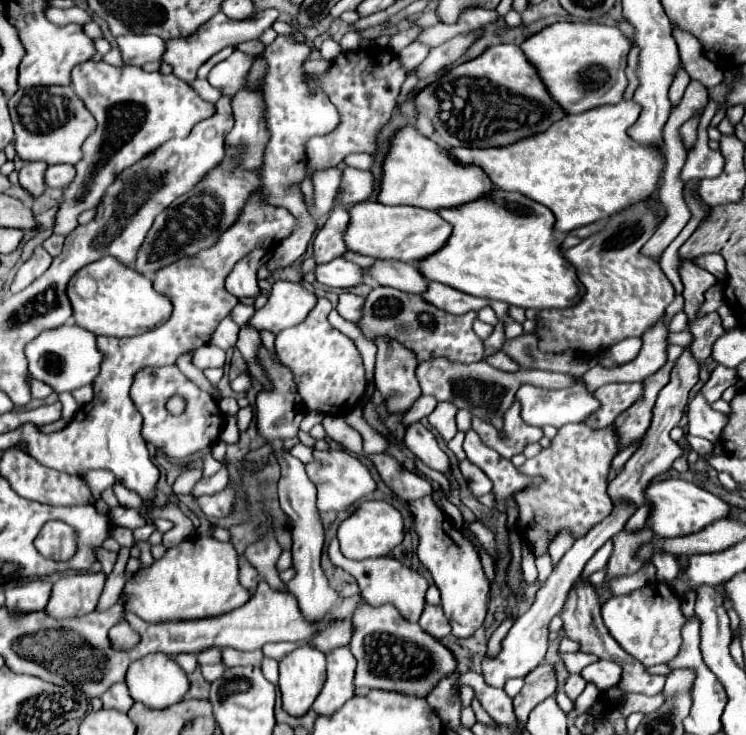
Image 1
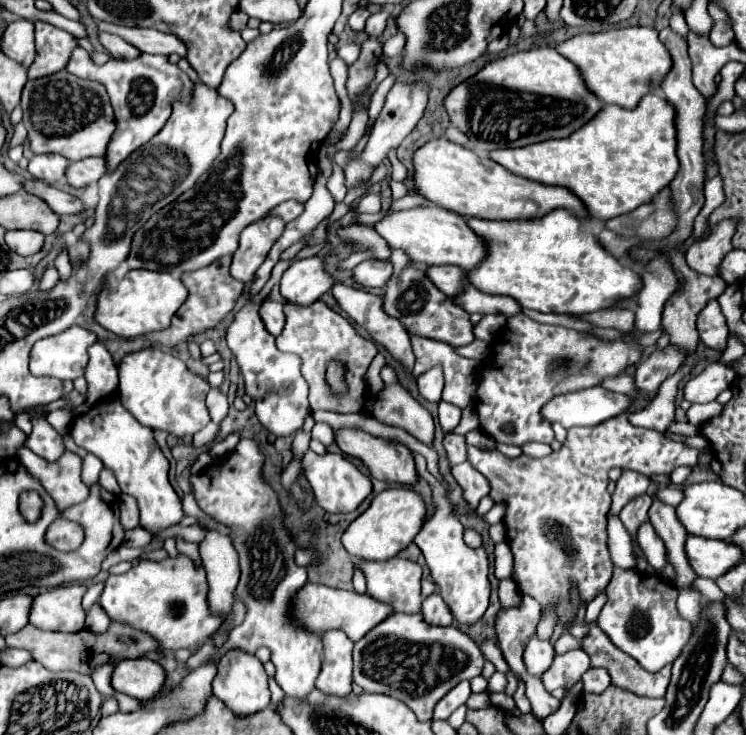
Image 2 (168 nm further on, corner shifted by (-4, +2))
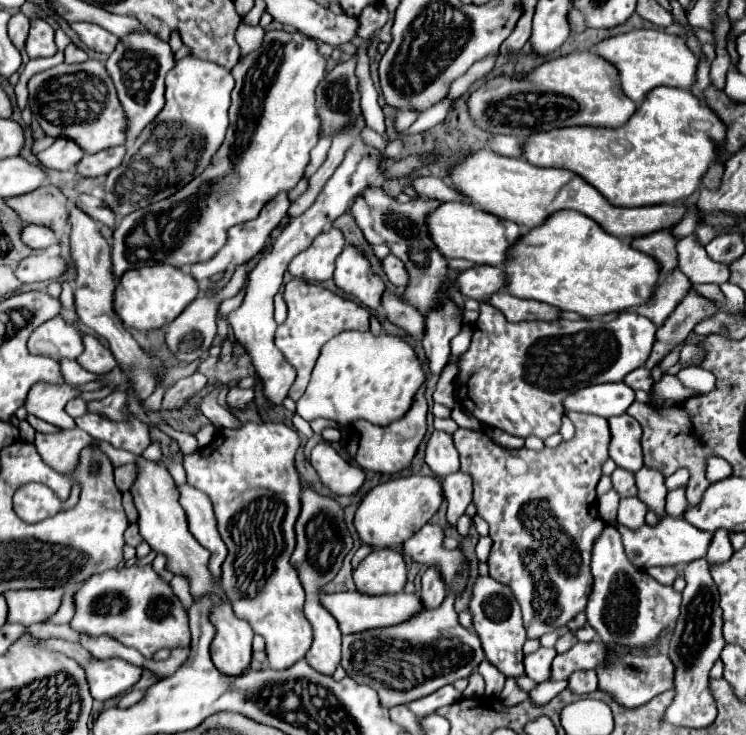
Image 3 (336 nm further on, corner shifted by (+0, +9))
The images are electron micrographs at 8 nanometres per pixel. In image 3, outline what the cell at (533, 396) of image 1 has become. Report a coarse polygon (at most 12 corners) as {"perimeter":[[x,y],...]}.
{"perimeter":[[624,382],[586,386],[564,398],[566,412],[612,418],[636,400]]}

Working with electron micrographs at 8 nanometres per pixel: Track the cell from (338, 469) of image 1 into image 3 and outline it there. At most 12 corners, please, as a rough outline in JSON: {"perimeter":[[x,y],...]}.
{"perimeter":[[328,442],[310,456],[322,486],[336,496],[358,492],[364,470]]}

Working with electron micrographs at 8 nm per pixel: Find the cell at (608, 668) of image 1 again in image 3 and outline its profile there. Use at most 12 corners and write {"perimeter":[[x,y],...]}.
{"perimeter":[[596,670],[574,672],[568,688],[588,694],[598,688]]}

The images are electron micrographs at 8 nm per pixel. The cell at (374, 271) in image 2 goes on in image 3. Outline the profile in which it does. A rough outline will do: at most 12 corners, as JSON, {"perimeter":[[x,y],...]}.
{"perimeter":[[396,256],[382,258],[384,276],[394,286],[404,286],[408,274]]}

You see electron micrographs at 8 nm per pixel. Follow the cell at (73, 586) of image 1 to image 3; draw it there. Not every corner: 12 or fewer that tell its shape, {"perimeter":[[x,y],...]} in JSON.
{"perimeter":[[62,588],[8,590],[8,622],[46,622]]}

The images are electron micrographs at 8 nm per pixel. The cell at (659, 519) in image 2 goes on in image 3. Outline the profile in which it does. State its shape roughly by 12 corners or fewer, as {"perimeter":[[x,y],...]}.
{"perimeter":[[658,470],[636,472],[638,498],[666,518],[666,486]]}

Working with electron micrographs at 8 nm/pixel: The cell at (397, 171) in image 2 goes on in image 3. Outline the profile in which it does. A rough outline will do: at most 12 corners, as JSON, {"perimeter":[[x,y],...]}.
{"perimeter":[[434,176],[412,178],[412,188],[440,202],[464,200],[452,186]]}

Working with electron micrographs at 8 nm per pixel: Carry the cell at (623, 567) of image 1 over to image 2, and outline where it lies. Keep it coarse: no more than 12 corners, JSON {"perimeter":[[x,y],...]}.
{"perimeter":[[634,497],[620,511],[620,521],[634,535],[648,521],[652,497]]}

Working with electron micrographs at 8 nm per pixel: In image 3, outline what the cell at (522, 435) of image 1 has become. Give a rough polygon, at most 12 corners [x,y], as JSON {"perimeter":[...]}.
{"perimeter":[[480,304],[458,402],[546,440],[560,402],[644,366],[656,326]]}

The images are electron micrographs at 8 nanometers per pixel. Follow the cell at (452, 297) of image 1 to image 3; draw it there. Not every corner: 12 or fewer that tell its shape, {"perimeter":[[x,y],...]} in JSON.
{"perimeter":[[496,292],[484,302],[510,322],[556,320],[554,306]]}

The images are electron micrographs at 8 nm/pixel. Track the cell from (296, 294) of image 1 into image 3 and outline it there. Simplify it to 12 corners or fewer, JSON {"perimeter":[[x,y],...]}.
{"perimeter":[[332,228],[294,256],[288,272],[306,282],[332,278],[344,248]]}

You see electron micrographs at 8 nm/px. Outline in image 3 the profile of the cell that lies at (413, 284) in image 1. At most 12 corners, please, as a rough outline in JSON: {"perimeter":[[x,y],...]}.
{"perimeter":[[476,264],[460,270],[458,290],[468,298],[488,298],[504,288],[500,266]]}

